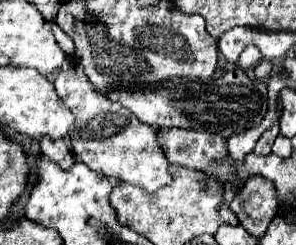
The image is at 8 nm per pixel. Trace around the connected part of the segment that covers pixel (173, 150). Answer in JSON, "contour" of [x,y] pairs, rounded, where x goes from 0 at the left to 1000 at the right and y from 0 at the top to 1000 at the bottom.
{"contour":[[[524,518],[530,576],[544,584],[578,673],[693,690],[713,657],[767,633],[760,567],[740,543],[639,535],[598,518]]]}

